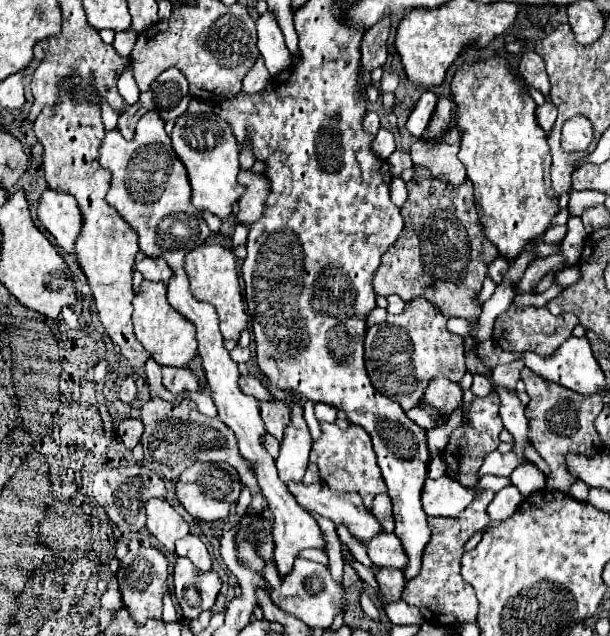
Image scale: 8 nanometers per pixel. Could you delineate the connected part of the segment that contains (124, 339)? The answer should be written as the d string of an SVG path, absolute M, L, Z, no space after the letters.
M70 74L62 78L62 86L58 92L58 102L54 106L46 106L38 118L34 120L34 134L38 142L44 146L44 176L52 190L60 190L72 194L84 214L84 228L80 230L80 238L76 238L74 254L88 278L94 306L98 310L100 322L106 328L106 334L120 348L122 356L136 368L142 368L150 354L136 340L132 330L132 266L134 256L138 252L136 232L128 228L128 224L108 206L106 192L110 186L110 174L98 164L98 148L104 140L104 124L100 120L100 108L86 100L72 100L72 92L80 86L80 76Z

